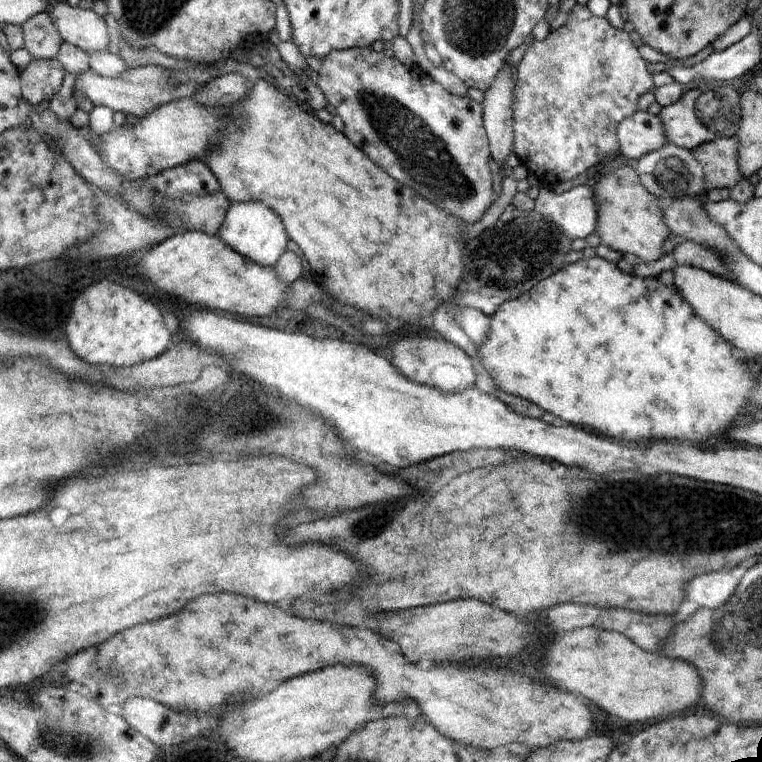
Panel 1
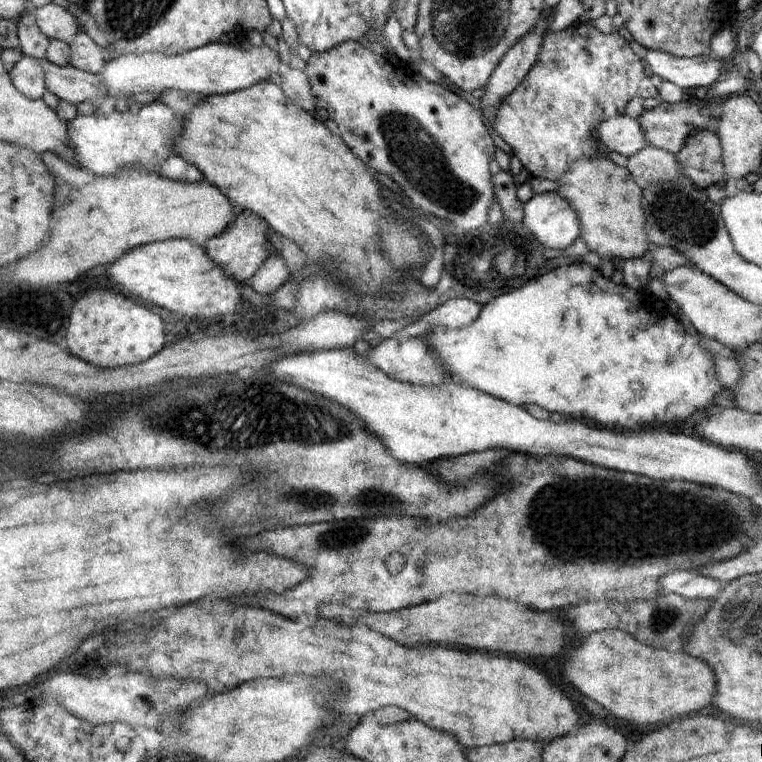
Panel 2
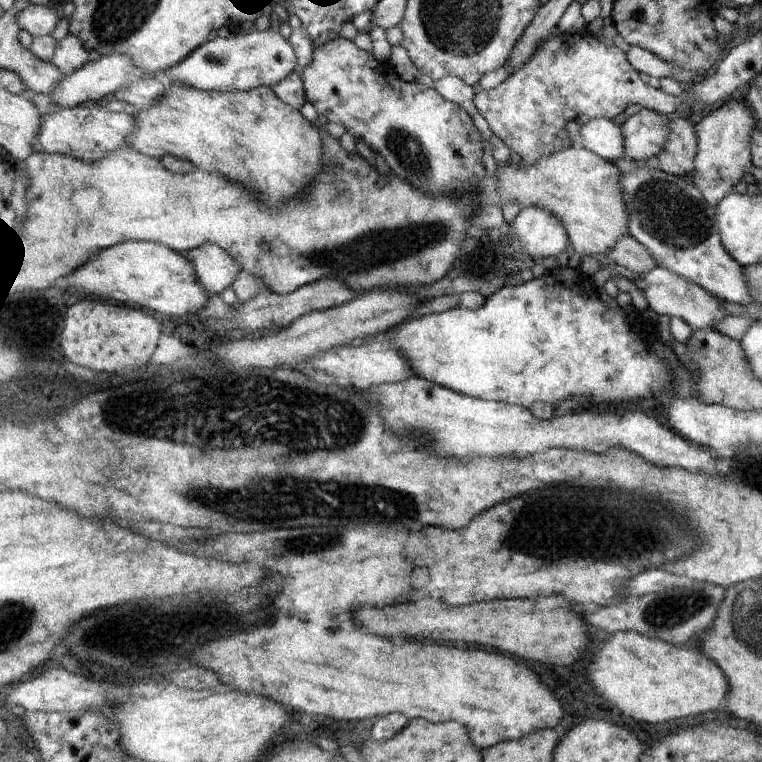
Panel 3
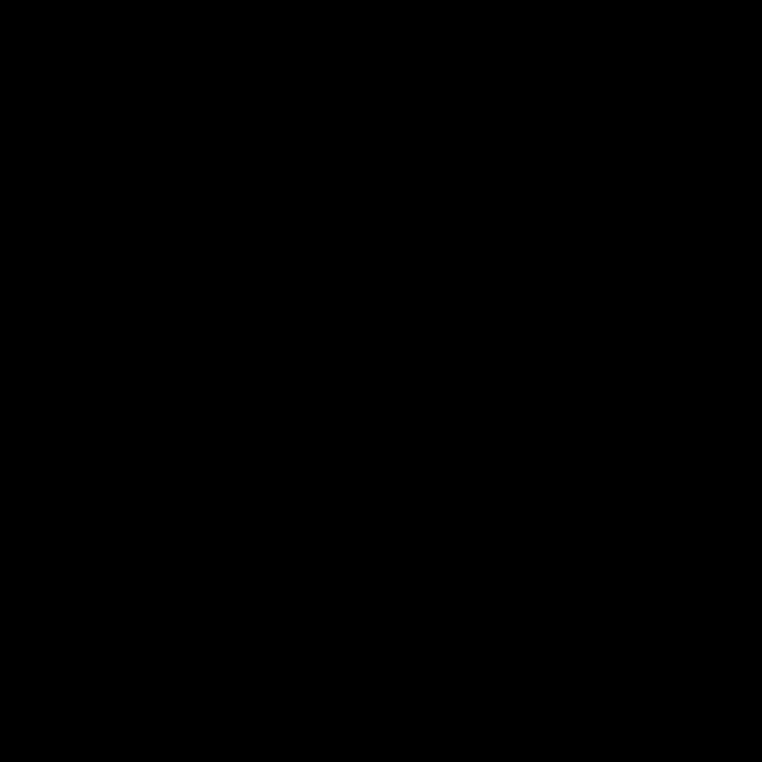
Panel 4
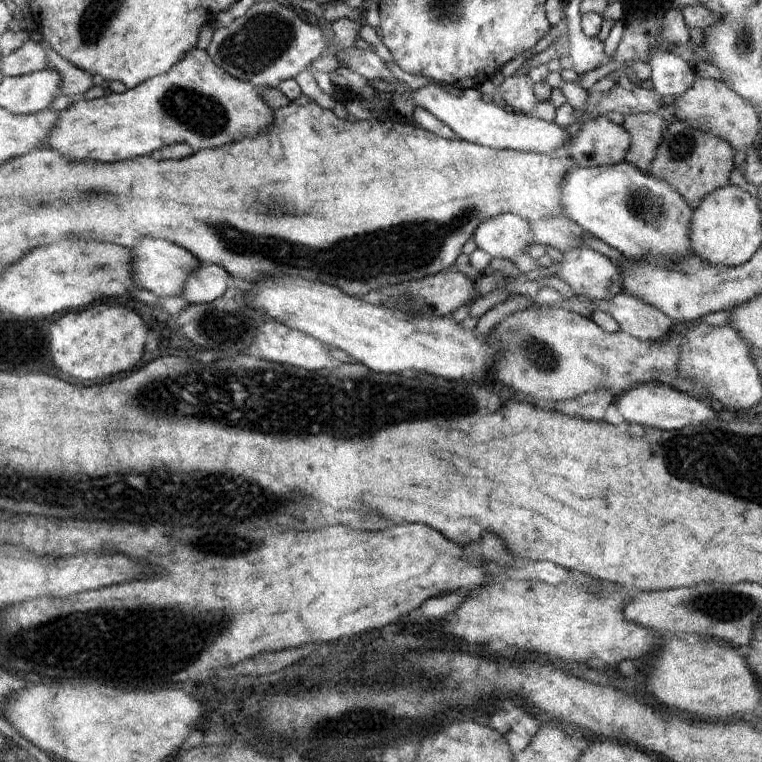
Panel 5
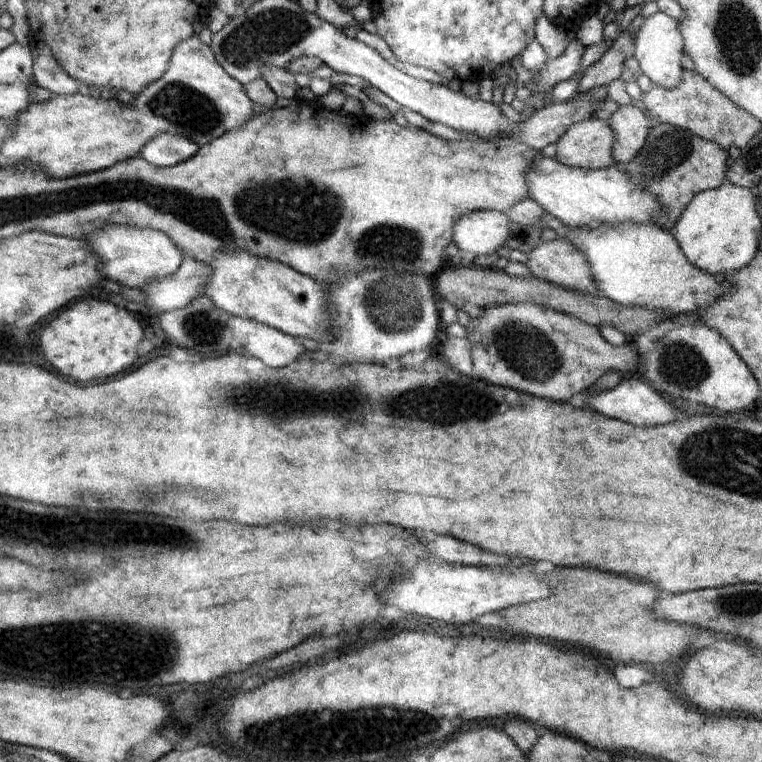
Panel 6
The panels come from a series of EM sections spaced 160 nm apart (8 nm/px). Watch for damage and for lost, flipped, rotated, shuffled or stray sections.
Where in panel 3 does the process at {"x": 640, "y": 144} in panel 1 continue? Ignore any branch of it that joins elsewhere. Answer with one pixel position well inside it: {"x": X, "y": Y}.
{"x": 603, "y": 136}

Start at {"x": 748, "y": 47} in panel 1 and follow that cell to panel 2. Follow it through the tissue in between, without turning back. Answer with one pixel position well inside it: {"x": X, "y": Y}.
{"x": 693, "y": 74}

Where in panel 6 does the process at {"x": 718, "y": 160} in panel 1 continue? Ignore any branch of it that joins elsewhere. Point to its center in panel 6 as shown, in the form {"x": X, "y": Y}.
{"x": 631, "y": 127}

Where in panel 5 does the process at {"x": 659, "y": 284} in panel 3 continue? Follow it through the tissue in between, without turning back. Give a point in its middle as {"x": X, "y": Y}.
{"x": 593, "y": 276}

